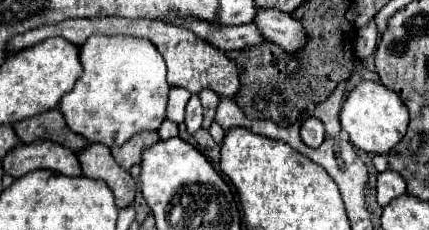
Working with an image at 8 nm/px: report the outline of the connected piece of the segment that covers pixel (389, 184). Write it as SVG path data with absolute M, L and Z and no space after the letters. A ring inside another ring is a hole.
M383 171L377 175L377 203L381 207L385 207L391 199L403 195L407 191L405 181L401 179L401 175L397 175L395 171Z

